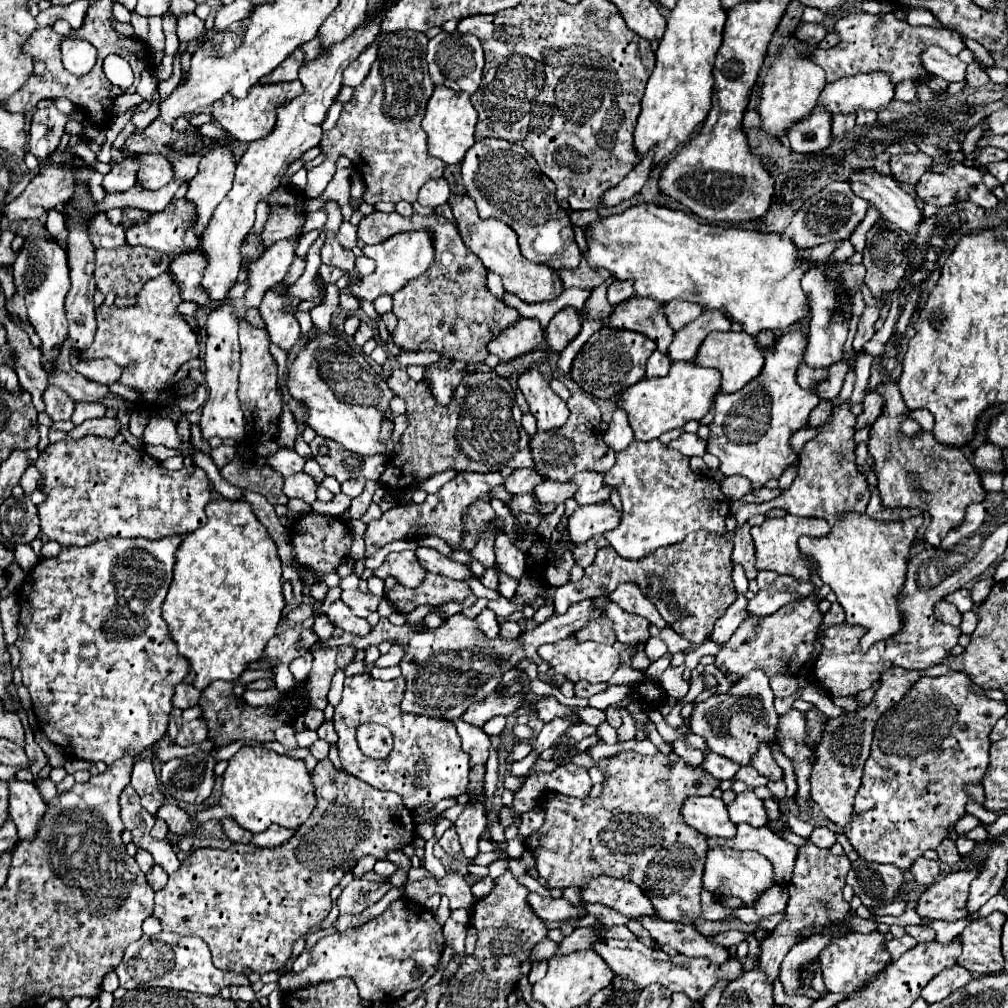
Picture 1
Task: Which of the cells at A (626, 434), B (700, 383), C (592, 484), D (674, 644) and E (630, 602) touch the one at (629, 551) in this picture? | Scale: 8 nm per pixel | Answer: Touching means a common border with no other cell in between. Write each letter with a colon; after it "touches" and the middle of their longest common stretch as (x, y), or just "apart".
A: touches (625, 447)
B: touches (646, 441)
C: touches (604, 484)
D: apart
E: apart

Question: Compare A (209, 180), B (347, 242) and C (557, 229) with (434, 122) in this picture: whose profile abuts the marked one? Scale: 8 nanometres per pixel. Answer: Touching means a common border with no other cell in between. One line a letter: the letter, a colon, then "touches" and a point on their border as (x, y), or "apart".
A: apart
B: apart
C: touches (465, 153)

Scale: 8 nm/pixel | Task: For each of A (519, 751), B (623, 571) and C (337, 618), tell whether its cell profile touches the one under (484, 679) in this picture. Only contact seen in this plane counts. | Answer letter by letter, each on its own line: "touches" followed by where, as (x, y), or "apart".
A: apart
B: touches (571, 605)
C: touches (357, 635)

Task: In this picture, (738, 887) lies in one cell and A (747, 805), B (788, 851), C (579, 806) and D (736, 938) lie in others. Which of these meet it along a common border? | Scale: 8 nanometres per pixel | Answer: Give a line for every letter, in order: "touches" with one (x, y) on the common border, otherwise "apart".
A: apart
B: touches (753, 850)
C: touches (703, 868)
D: apart

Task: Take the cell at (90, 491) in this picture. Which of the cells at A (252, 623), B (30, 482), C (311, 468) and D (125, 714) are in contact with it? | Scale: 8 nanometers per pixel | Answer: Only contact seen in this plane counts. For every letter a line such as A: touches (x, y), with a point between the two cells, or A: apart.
A: touches (200, 526)
B: touches (39, 475)
C: apart
D: touches (121, 538)

